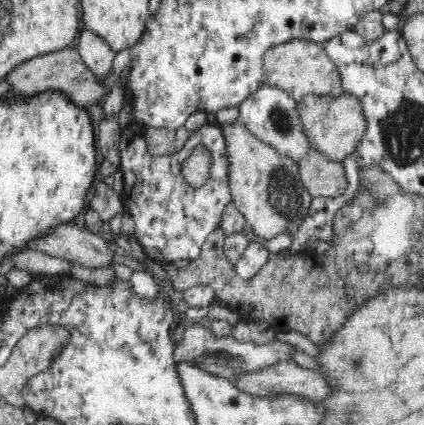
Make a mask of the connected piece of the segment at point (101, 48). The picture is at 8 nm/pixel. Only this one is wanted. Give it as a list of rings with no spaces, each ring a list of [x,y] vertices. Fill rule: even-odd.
[[[81,29],[76,44],[79,46],[82,60],[95,75],[105,76],[111,70],[116,53],[102,36],[98,36],[91,30]]]

